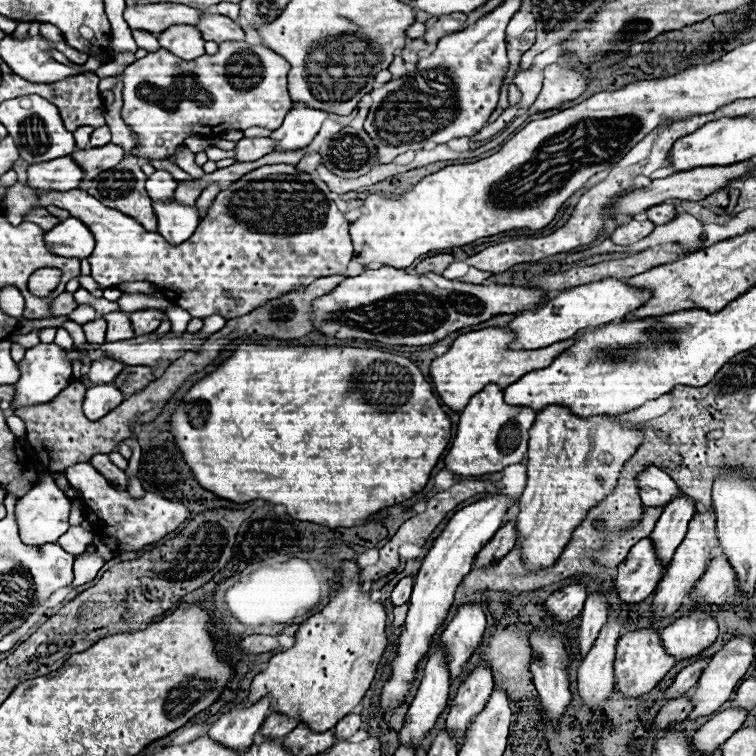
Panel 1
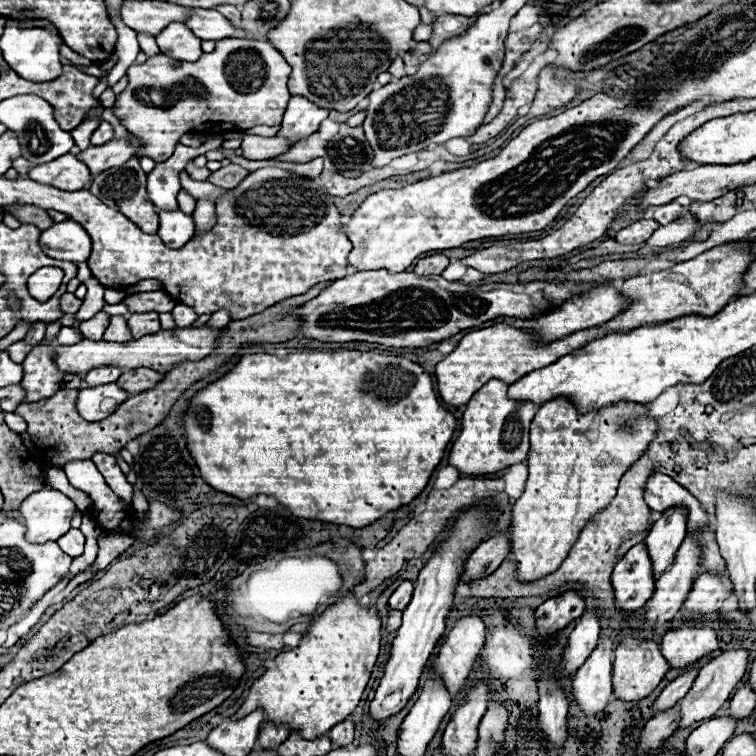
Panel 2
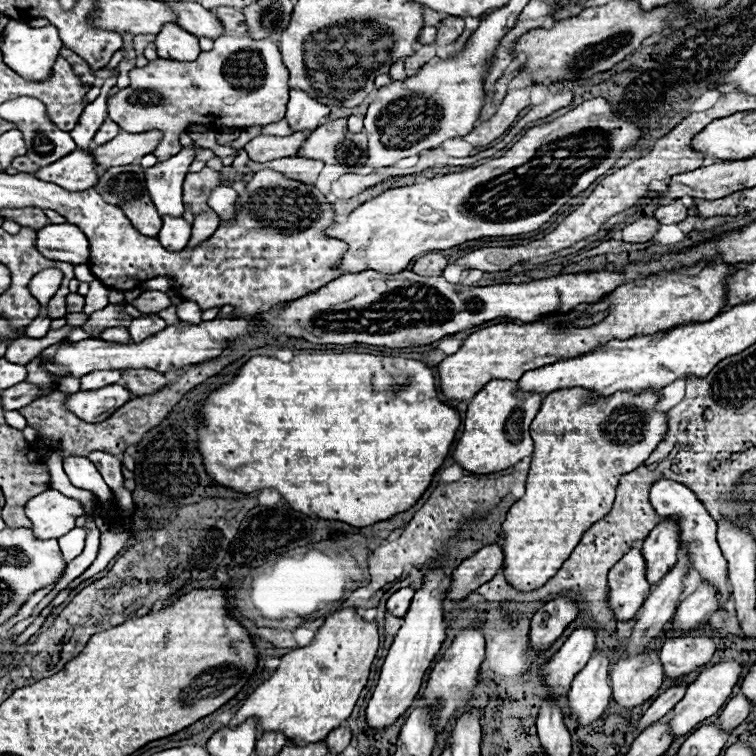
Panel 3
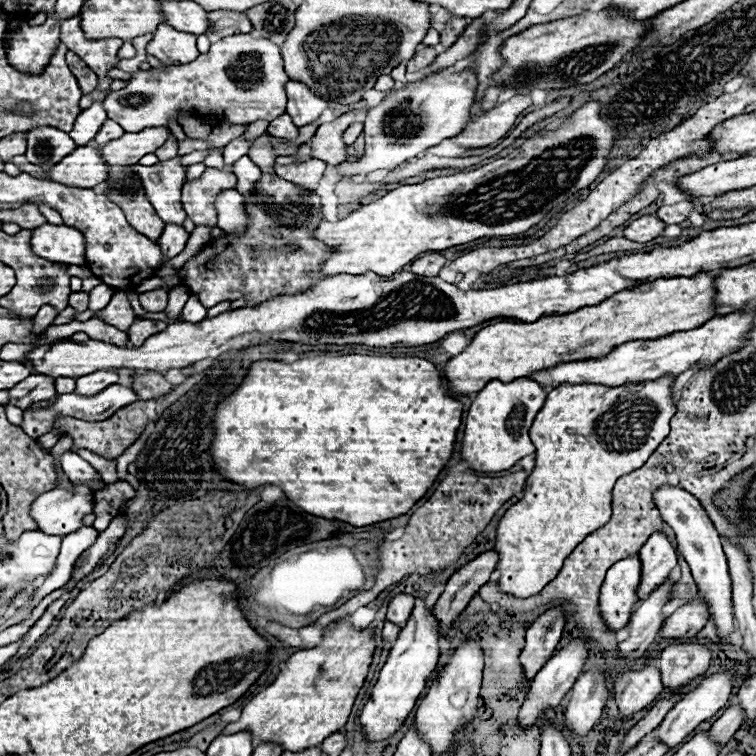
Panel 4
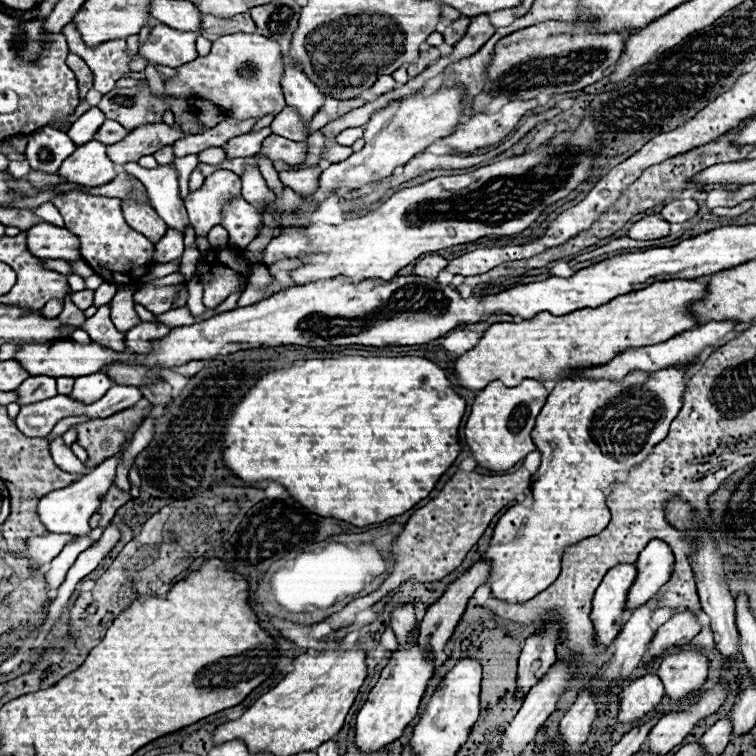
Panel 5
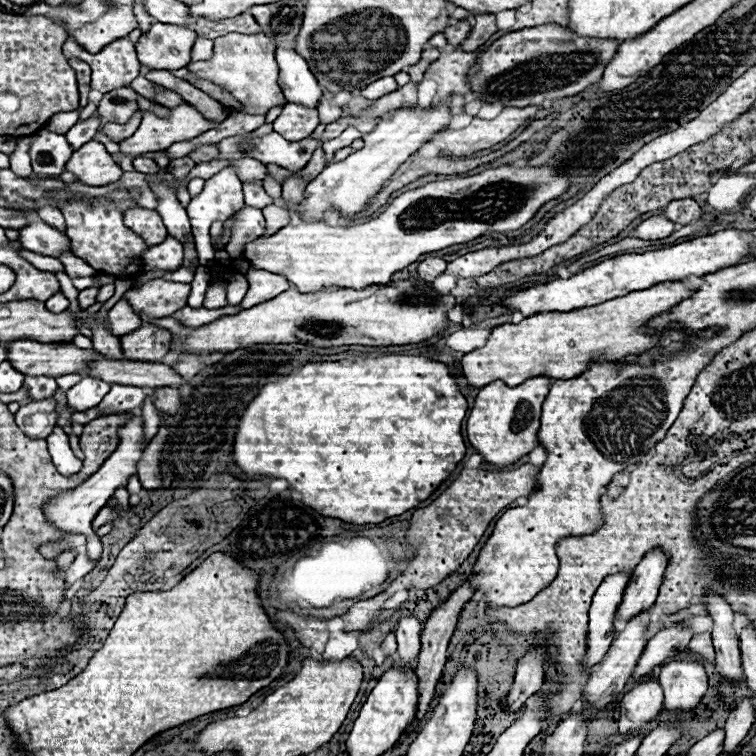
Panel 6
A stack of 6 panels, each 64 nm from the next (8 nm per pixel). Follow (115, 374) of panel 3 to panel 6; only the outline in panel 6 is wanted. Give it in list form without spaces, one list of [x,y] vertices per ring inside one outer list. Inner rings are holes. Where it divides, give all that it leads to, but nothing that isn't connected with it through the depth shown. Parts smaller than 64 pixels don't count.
[[[84,376],[66,396],[68,404],[72,404],[74,412],[84,412],[88,408],[94,408],[104,398],[104,392],[108,392],[110,384],[92,376]]]

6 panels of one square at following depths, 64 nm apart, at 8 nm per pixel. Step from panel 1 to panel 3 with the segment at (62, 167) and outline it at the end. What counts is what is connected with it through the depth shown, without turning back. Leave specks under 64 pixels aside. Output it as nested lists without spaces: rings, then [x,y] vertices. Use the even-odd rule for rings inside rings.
[[[74,150],[68,156],[42,166],[34,172],[34,176],[68,190],[88,190],[100,178],[100,172],[102,170],[92,164],[92,156],[88,156],[88,150]]]

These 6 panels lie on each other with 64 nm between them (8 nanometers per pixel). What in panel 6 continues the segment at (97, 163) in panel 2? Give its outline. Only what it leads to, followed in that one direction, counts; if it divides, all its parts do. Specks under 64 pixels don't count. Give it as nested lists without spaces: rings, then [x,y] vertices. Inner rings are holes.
[[[186,102],[180,104],[178,108],[172,108],[172,110],[170,110],[170,118],[160,118],[160,116],[156,116],[156,114],[152,114],[152,112],[144,112],[138,130],[136,130],[130,138],[126,138],[126,140],[122,140],[122,142],[118,144],[118,152],[120,152],[122,156],[142,156],[142,154],[148,154],[148,152],[166,150],[166,148],[170,148],[174,142],[182,142],[182,140],[196,138],[196,136],[200,136],[200,134],[204,134],[206,130],[212,130],[212,128],[216,128],[216,126],[218,126],[218,124],[212,124],[210,120],[206,120],[194,106],[190,106],[190,104],[186,104]]]

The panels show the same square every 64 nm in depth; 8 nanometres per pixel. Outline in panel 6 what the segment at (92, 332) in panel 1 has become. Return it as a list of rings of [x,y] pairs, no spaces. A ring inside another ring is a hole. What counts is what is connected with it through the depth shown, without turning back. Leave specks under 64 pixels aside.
[[[120,298],[116,302],[116,306],[108,312],[108,328],[112,328],[112,332],[116,332],[116,336],[124,336],[124,332],[132,332],[136,328],[140,328],[142,320],[138,314],[134,314],[132,306],[128,304],[128,300]]]

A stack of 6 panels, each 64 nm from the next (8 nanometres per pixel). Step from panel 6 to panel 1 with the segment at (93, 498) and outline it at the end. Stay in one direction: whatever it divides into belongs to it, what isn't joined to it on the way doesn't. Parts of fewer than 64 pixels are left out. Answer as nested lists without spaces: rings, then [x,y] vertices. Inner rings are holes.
[[[40,474],[36,486],[28,494],[16,500],[14,518],[20,530],[20,540],[30,546],[56,542],[68,530],[68,514],[70,514],[70,498],[56,486],[50,474]]]

